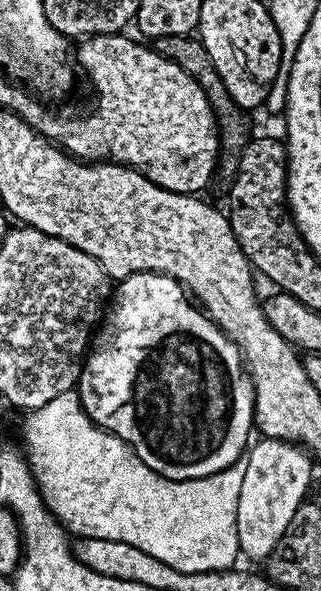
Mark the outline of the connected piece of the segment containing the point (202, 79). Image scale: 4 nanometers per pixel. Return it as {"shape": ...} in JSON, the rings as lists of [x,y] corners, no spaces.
{"shape":[[[192,35],[162,37],[155,40],[154,49],[162,57],[174,61],[174,65],[182,65],[182,69],[186,69],[186,73],[190,73],[190,77],[198,81],[198,85],[202,87],[202,93],[206,93],[210,101],[212,111],[216,115],[216,125],[220,136],[220,158],[216,160],[216,173],[212,176],[210,187],[211,190],[216,190],[220,197],[227,196],[229,189],[234,185],[234,177],[238,173],[240,155],[250,142],[248,119],[244,116],[247,115],[245,108],[238,106],[230,97],[230,93],[226,93],[226,85],[222,85],[222,77],[218,77],[218,69],[214,69],[214,61],[210,61],[210,53],[206,53],[199,38]]]}

